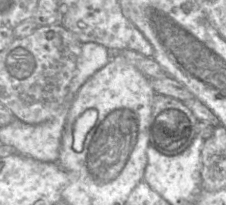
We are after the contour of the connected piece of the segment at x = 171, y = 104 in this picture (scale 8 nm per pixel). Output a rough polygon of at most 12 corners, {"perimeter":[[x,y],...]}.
{"perimeter":[[156,94],[150,144],[168,156],[192,143],[198,119]]}

